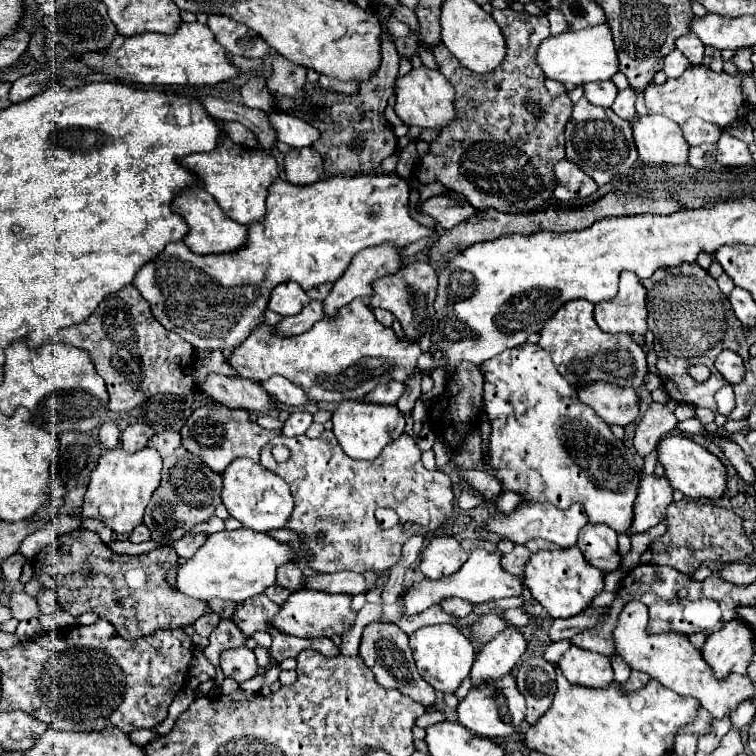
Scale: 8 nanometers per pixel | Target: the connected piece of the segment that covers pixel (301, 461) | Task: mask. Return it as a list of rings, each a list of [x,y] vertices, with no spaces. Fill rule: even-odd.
[[[325,430],[315,440],[305,434],[295,438],[277,436],[261,448],[259,462],[291,486],[295,508],[285,528],[299,536],[307,566],[313,572],[385,572],[397,564],[403,544],[413,534],[431,534],[453,516],[453,486],[449,476],[441,470],[427,470],[423,466],[421,450],[409,434],[387,444],[381,456],[369,462],[345,456],[331,430]],[[275,444],[289,448],[291,456],[287,462],[277,464],[273,460],[271,448]],[[377,508],[395,510],[399,524],[391,530],[383,530],[375,520]],[[407,522],[413,524],[413,532],[403,530]]]

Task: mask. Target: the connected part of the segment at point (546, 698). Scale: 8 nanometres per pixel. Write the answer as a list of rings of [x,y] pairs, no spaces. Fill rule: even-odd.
[[[541,656],[537,658],[525,658],[517,666],[517,688],[527,700],[527,714],[525,720],[533,724],[545,708],[549,708],[549,702],[553,702],[553,692],[555,692],[555,666],[543,660]]]

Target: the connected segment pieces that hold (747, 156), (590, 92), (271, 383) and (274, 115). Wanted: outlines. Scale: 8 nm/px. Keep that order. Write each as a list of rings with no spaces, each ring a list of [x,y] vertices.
[[[721,134],[717,142],[717,162],[721,166],[745,166],[751,162],[751,152],[745,142],[729,134]]]
[[[607,80],[607,82],[593,82],[593,84],[585,84],[585,98],[591,102],[591,104],[597,104],[597,106],[603,106],[603,108],[609,108],[617,96],[617,86]]]
[[[271,376],[265,384],[261,384],[277,402],[281,404],[287,404],[287,406],[293,406],[293,408],[299,408],[307,402],[311,402],[311,398],[301,390],[297,388],[295,384],[291,384],[289,380],[281,378],[281,376]]]
[[[271,112],[267,118],[269,118],[271,128],[277,134],[277,140],[289,144],[291,148],[311,146],[319,138],[317,128],[313,128],[311,124],[307,124],[305,120],[301,120],[297,116],[287,116],[287,114],[279,114],[279,112]]]

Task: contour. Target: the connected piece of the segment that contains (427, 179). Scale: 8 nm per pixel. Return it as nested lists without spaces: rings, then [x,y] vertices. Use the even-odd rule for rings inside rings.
[[[511,8],[493,10],[493,20],[501,28],[501,34],[507,42],[505,60],[489,74],[475,74],[457,64],[459,60],[451,56],[451,52],[439,42],[433,46],[433,56],[437,68],[449,84],[455,88],[455,120],[449,128],[441,130],[441,134],[431,142],[431,150],[425,158],[419,160],[417,180],[421,184],[441,182],[449,190],[465,196],[475,208],[497,208],[499,212],[531,212],[541,208],[553,192],[553,176],[549,176],[549,164],[553,160],[565,158],[565,124],[571,116],[571,100],[569,94],[551,96],[543,84],[545,74],[537,64],[537,46],[551,36],[549,22],[545,16],[531,16],[527,12],[515,12]],[[533,98],[541,102],[543,118],[535,118],[531,112],[525,112],[523,100]]]

